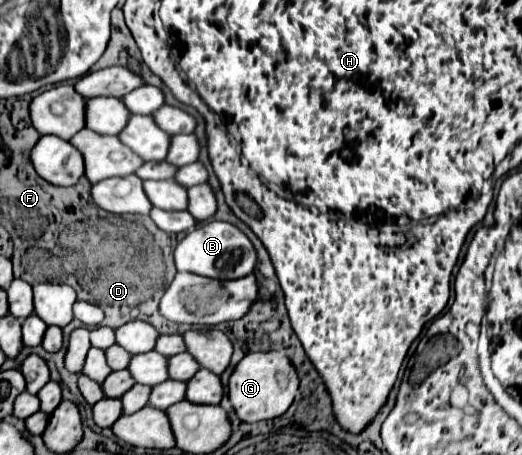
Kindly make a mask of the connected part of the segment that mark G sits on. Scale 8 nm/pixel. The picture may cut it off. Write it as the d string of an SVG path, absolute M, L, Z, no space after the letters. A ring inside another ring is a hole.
M257 352L245 356L229 376L229 402L239 422L259 422L281 416L293 402L299 378L289 358L281 352Z

